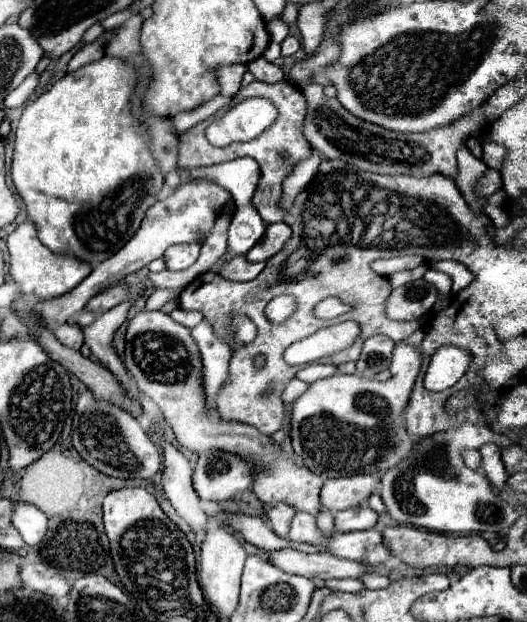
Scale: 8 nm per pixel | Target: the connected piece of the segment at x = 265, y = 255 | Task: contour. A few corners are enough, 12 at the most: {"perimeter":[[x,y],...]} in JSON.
{"perimeter":[[286,223],[268,225],[246,253],[252,263],[270,259],[292,231]]}

